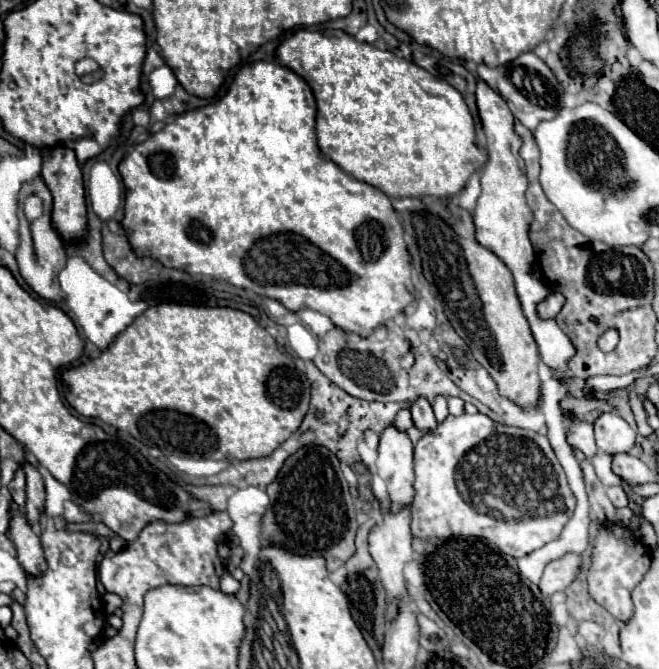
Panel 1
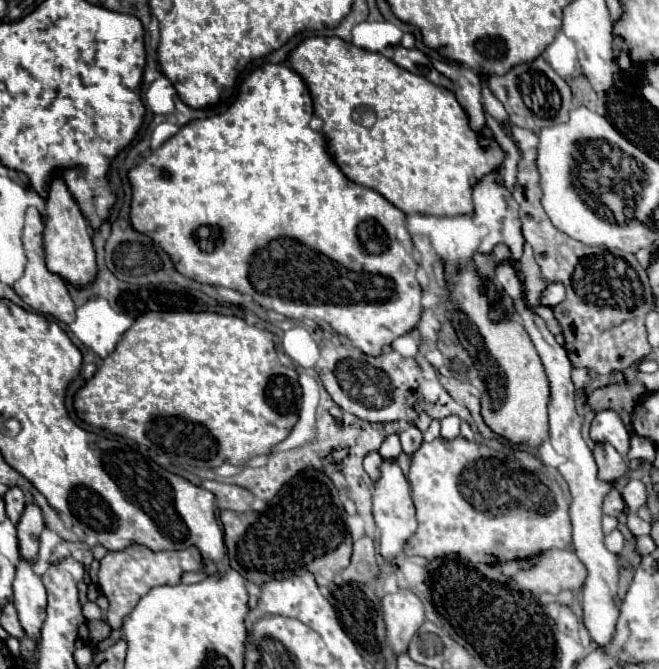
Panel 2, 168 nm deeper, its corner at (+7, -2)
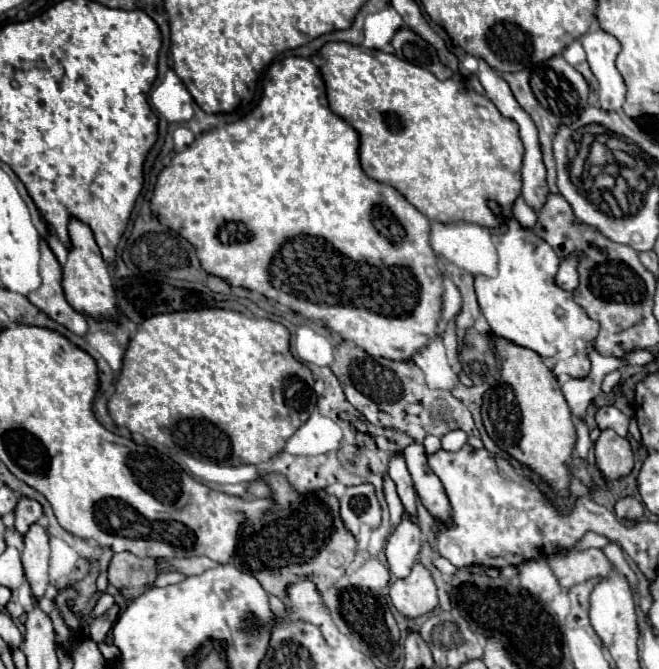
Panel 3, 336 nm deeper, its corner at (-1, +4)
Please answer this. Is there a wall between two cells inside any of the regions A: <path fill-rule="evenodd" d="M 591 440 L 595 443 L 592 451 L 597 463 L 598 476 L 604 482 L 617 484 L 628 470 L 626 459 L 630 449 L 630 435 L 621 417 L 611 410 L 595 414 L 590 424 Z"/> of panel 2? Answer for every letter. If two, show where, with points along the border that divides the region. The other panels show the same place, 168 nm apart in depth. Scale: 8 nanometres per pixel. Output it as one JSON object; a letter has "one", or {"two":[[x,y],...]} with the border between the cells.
{"A":{"two":[[596,445],[600,442],[609,443],[625,458]]}}

